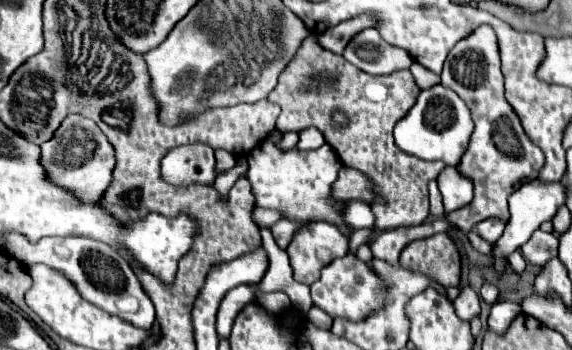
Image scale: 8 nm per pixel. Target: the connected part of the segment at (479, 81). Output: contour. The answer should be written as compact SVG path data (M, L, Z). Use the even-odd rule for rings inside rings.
M484 24L476 28L468 38L460 40L452 48L442 70L442 86L452 88L460 98L464 98L464 102L472 112L474 122L470 146L466 150L464 160L458 166L462 174L474 180L474 200L464 208L448 212L444 218L462 232L472 230L476 222L482 222L492 216L508 220L508 202L506 202L508 196L520 188L522 180L530 182L538 176L538 168L542 168L544 164L544 154L526 136L518 114L504 98L498 44L494 30L490 26ZM497 128L506 128L506 134L502 136Z

